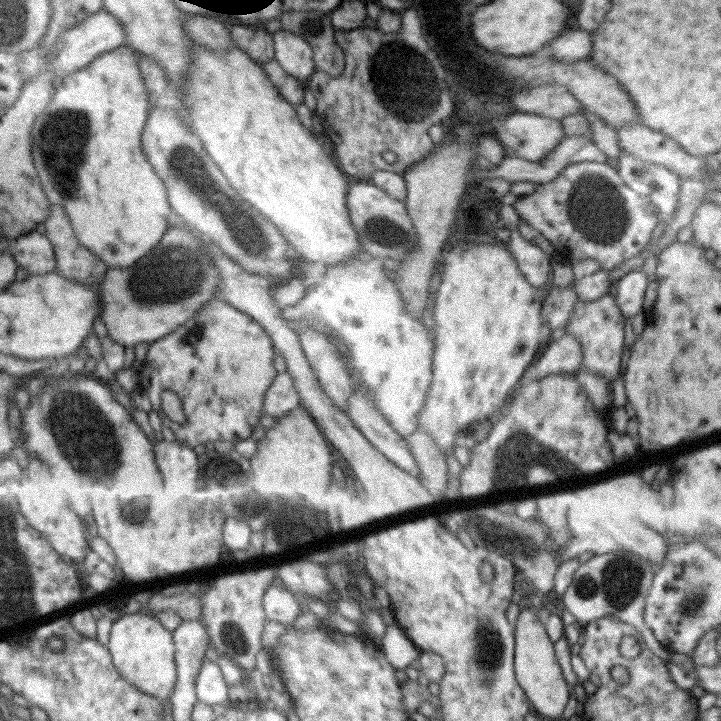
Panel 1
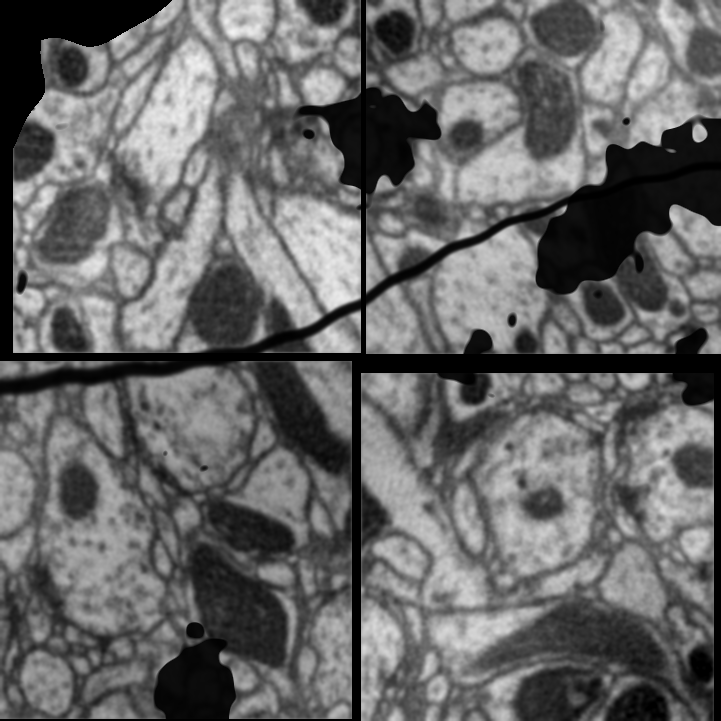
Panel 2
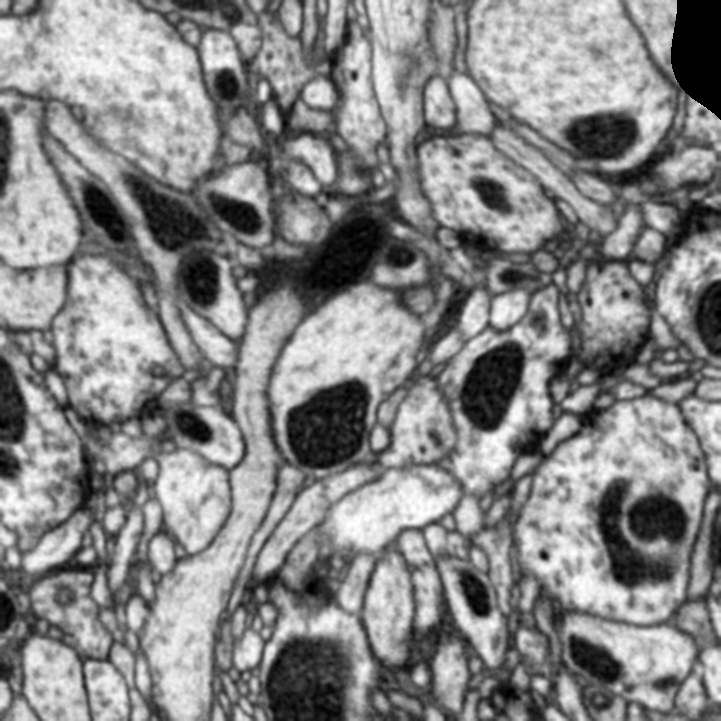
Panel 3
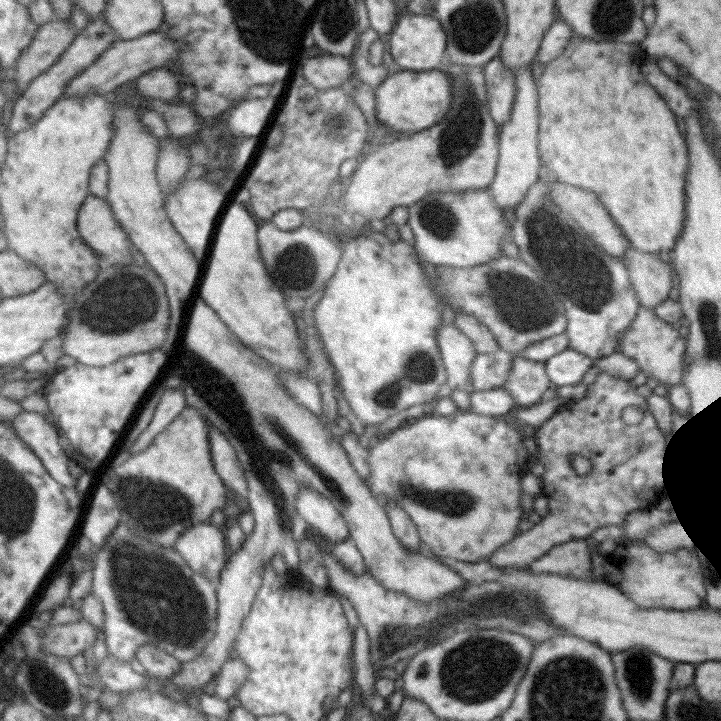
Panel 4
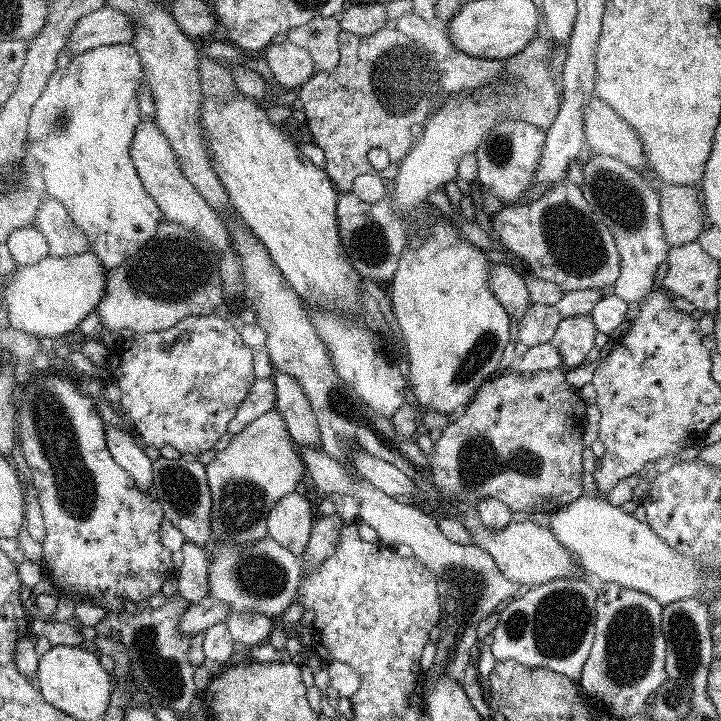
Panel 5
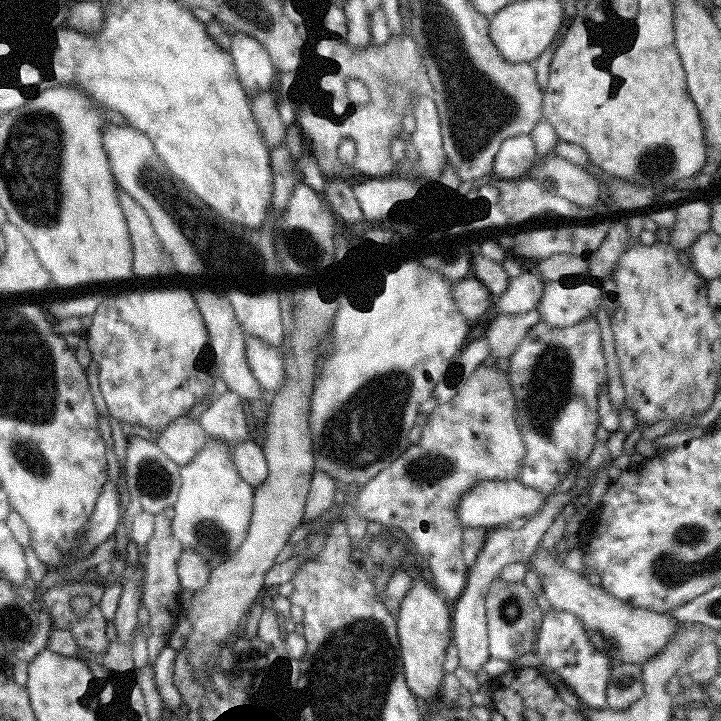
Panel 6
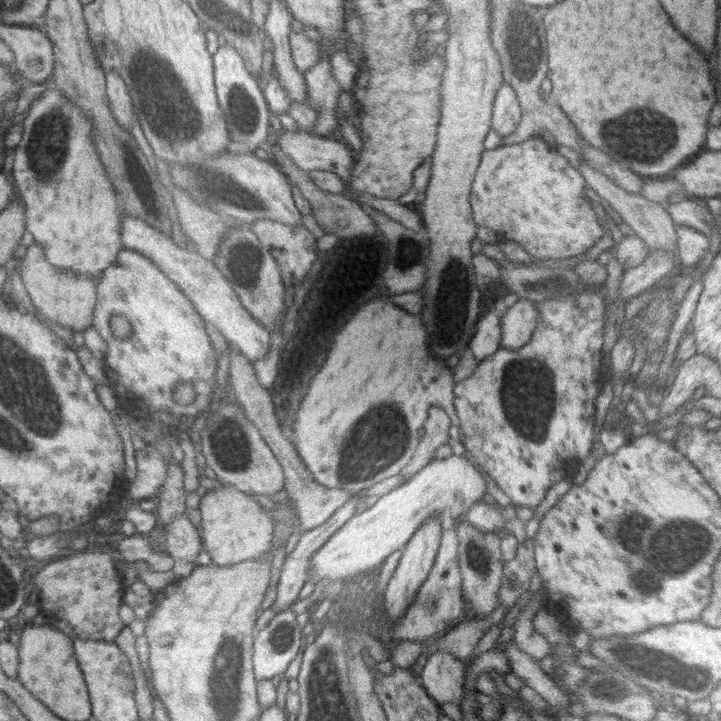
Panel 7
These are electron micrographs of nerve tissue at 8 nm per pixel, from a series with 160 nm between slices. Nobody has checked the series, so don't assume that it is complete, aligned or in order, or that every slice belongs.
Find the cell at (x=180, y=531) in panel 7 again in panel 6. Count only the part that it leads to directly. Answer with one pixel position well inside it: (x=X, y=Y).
(x=193, y=568)

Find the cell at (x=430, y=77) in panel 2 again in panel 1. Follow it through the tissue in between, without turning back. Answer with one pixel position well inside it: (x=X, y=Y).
(x=352, y=14)

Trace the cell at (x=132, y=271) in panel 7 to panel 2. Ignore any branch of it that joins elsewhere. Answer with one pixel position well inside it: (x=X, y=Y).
(x=192, y=420)

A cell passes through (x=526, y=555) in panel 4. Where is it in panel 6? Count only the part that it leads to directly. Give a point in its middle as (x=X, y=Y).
(x=671, y=355)

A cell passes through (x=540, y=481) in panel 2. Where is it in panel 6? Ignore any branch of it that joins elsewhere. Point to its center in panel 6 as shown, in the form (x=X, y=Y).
(x=475, y=438)

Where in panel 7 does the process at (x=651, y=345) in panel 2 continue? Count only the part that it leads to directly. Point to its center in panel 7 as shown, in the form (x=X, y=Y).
(x=519, y=321)

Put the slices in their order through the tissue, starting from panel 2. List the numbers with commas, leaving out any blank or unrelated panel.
2, 4, 5, 1, 6, 3, 7

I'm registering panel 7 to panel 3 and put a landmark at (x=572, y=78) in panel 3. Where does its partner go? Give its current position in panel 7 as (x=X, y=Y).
(x=618, y=80)

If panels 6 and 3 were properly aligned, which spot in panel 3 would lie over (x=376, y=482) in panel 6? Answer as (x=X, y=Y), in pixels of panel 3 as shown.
(x=345, y=472)

